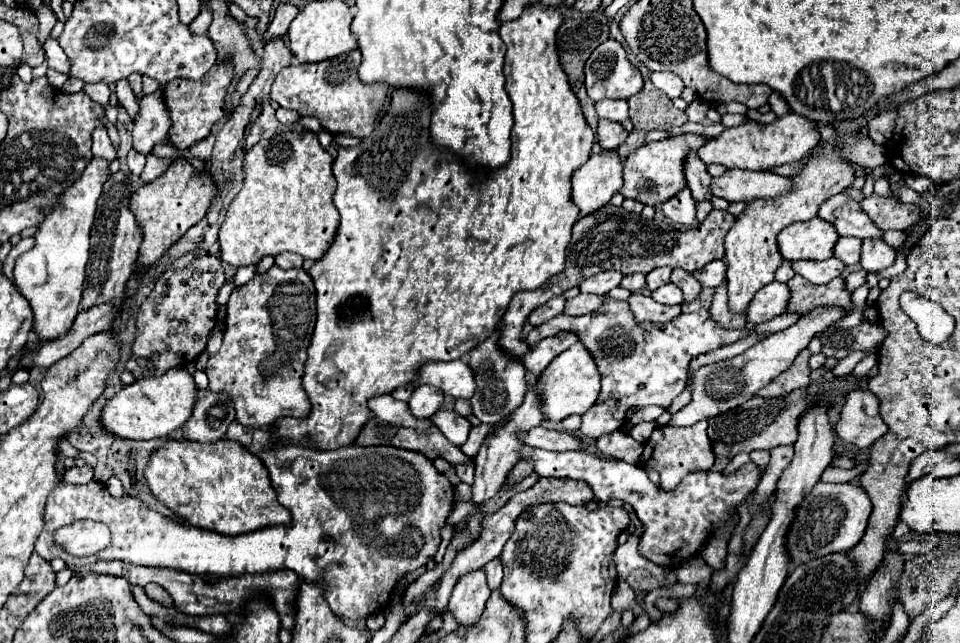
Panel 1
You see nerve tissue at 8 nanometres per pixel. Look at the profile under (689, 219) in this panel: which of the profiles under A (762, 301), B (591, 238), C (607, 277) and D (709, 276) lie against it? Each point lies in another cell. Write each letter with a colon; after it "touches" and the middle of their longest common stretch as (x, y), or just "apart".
A: apart
B: touches (679, 226)
C: apart
D: apart

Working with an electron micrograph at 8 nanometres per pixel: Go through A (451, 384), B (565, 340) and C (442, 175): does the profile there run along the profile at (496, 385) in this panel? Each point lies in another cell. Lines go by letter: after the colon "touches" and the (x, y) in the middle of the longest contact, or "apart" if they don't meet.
A: touches (474, 377)
B: touches (525, 368)
C: touches (479, 344)

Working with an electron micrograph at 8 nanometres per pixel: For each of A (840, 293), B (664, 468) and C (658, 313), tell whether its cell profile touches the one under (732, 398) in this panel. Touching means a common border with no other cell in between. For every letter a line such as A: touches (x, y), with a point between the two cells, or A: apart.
A: touches (826, 307)
B: touches (686, 426)
C: apart

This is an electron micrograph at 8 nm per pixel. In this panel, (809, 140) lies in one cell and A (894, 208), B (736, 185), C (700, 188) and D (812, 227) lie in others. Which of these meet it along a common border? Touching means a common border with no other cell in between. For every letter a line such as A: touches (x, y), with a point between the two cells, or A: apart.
A: apart
B: touches (748, 169)
C: touches (700, 158)
D: apart

